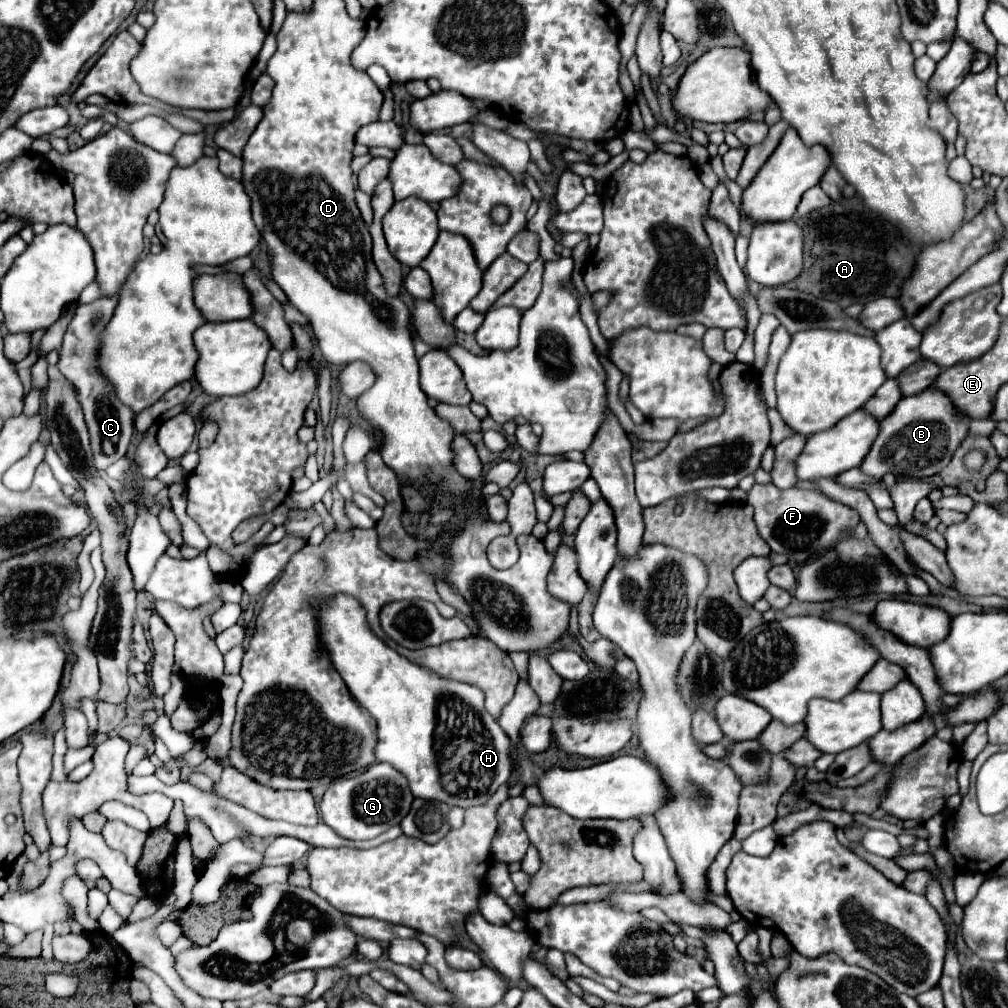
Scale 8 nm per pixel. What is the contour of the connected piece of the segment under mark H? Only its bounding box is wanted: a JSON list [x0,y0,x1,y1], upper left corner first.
[318,594,512,808]

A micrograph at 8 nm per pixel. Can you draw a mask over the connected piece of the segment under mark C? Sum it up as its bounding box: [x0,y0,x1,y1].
[60,296,134,470]

